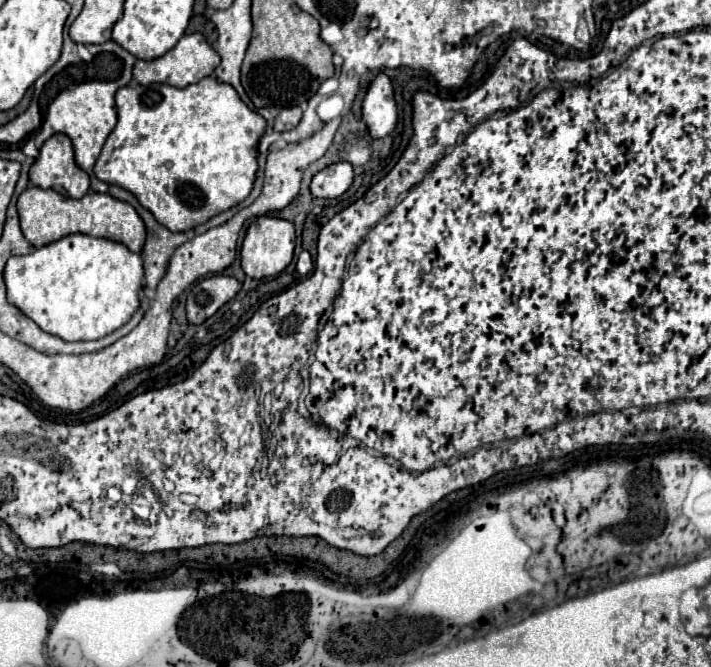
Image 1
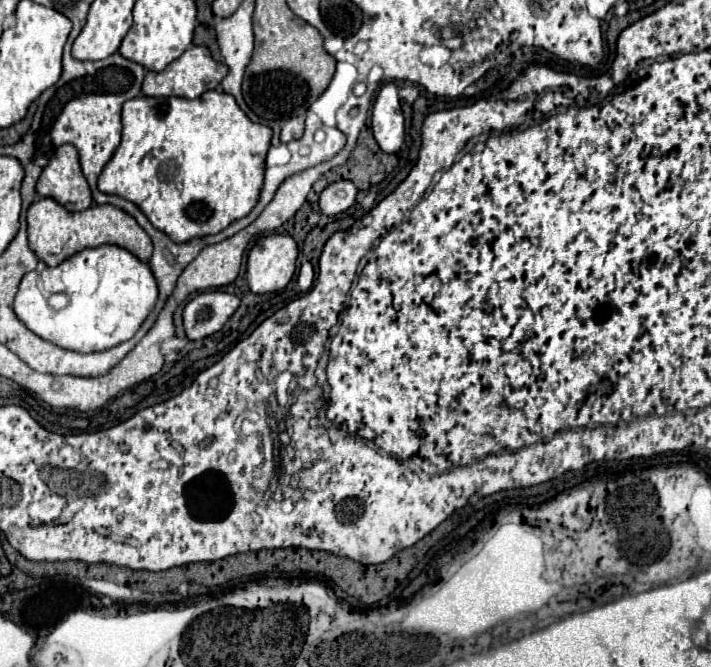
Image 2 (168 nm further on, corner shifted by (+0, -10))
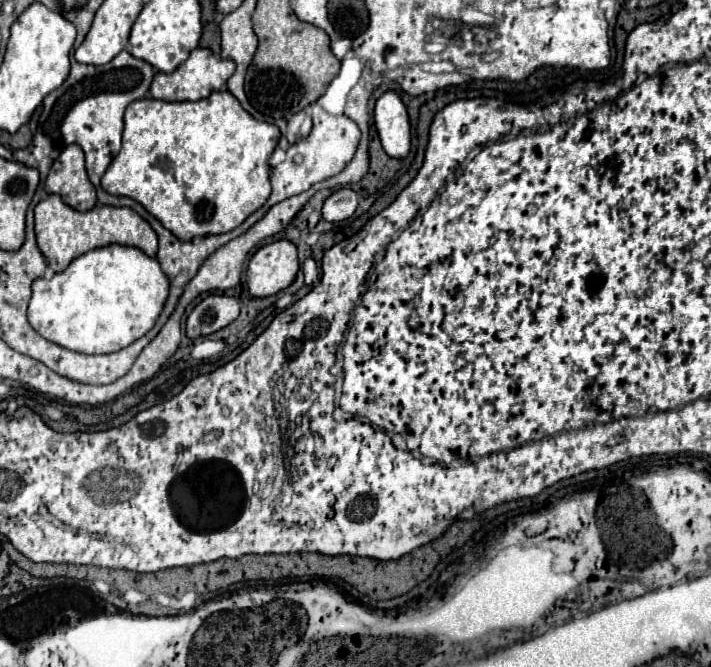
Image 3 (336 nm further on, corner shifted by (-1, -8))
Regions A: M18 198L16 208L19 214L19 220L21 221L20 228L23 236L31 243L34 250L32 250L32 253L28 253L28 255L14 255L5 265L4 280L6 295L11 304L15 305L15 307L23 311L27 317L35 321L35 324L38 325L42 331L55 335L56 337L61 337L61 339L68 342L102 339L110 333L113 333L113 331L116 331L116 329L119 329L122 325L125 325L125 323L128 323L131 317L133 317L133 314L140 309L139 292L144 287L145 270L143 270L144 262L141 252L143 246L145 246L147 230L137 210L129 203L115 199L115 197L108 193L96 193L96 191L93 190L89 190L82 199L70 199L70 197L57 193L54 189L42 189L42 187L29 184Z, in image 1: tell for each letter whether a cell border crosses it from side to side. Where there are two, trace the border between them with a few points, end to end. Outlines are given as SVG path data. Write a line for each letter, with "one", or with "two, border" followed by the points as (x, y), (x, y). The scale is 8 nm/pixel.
A: two, border (34, 248), (66, 234), (82, 232), (117, 240), (140, 254)

